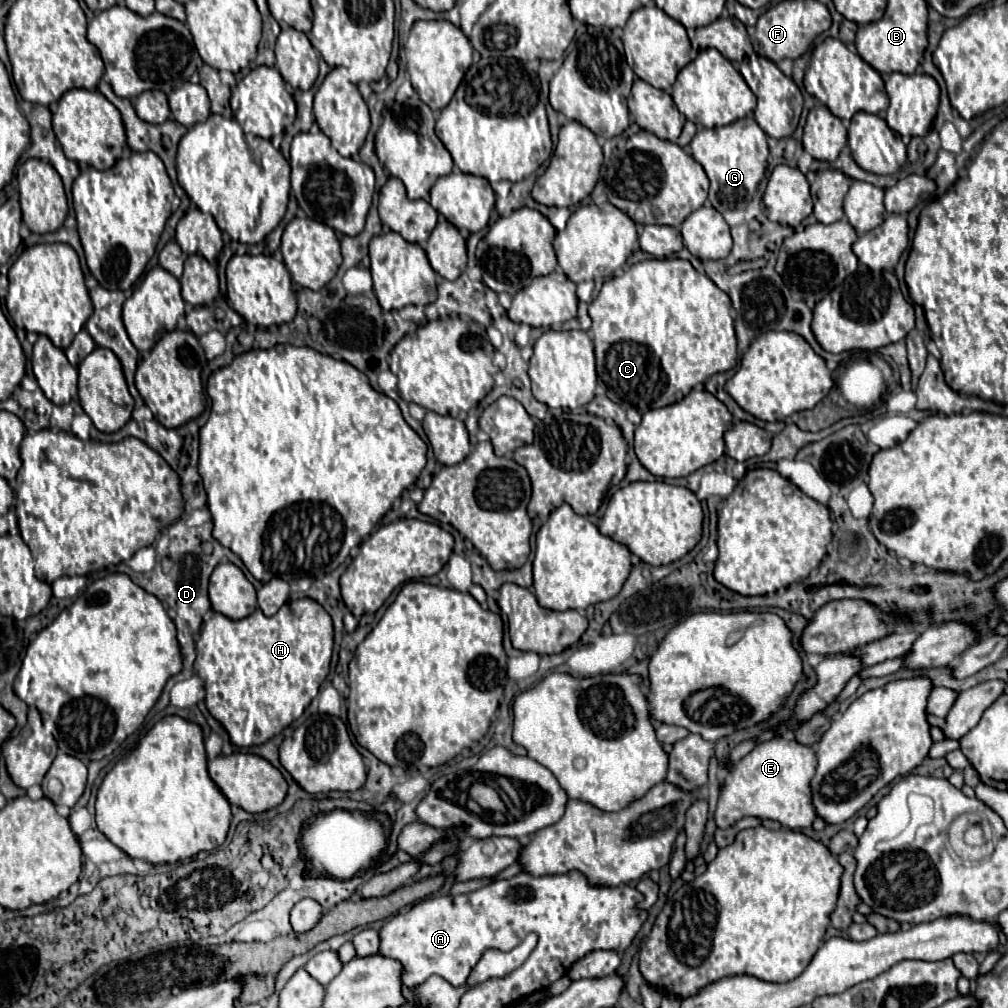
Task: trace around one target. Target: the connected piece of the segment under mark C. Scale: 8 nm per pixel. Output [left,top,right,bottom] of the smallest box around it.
[589,259,737,413]

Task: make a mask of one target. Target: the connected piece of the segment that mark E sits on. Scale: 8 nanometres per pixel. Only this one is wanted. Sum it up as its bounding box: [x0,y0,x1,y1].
[715,737,815,829]

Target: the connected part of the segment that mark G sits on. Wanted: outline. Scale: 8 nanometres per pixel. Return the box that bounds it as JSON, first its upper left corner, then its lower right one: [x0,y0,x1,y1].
[691,117,767,211]

